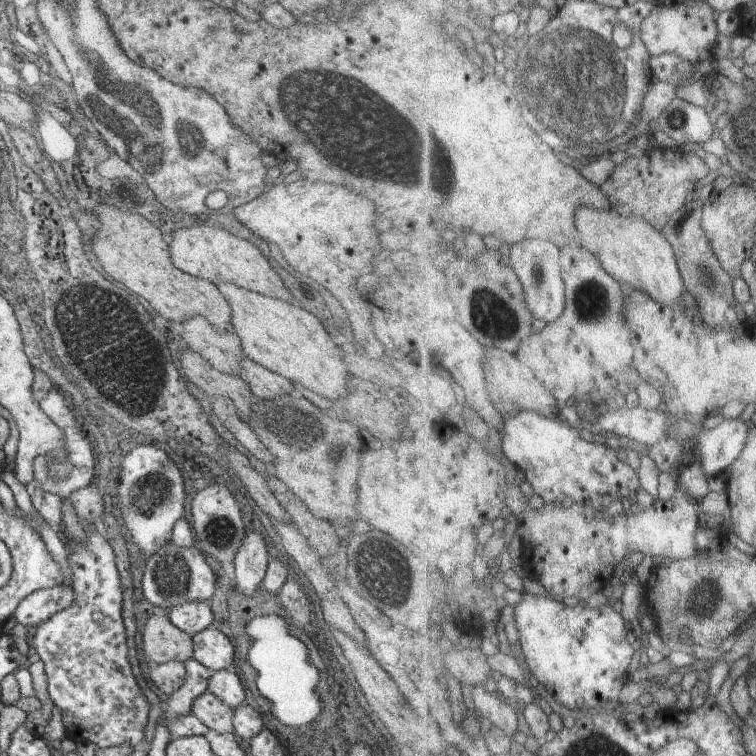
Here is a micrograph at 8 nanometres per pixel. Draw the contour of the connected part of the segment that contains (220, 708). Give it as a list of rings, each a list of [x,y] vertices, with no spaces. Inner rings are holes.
[[[209,691],[199,695],[191,705],[191,715],[198,721],[219,734],[232,734],[232,718],[234,710],[214,697]]]

